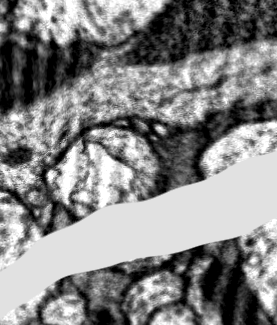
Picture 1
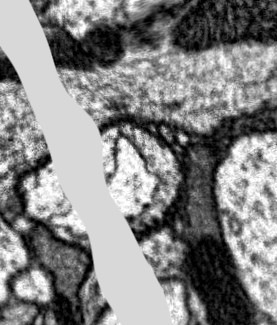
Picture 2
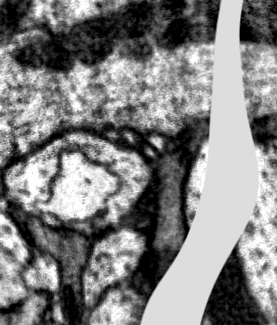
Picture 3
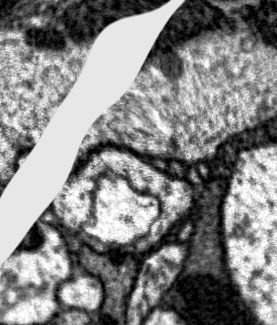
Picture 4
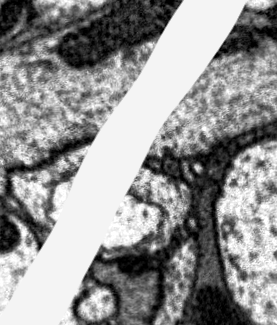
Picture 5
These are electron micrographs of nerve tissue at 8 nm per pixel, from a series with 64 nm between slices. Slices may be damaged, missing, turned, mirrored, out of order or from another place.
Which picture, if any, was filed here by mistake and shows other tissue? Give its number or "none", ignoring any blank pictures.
none

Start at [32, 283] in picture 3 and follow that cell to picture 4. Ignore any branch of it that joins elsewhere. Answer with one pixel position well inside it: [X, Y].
[86, 293]

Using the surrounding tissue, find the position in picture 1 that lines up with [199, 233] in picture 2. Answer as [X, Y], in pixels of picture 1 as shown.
[210, 264]

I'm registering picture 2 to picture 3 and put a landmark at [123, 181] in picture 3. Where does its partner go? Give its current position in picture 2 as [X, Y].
[161, 176]

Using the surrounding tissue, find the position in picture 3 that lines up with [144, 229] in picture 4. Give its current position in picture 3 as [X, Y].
[99, 204]

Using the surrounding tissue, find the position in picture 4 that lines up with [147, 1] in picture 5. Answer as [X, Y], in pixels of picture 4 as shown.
[191, 6]

